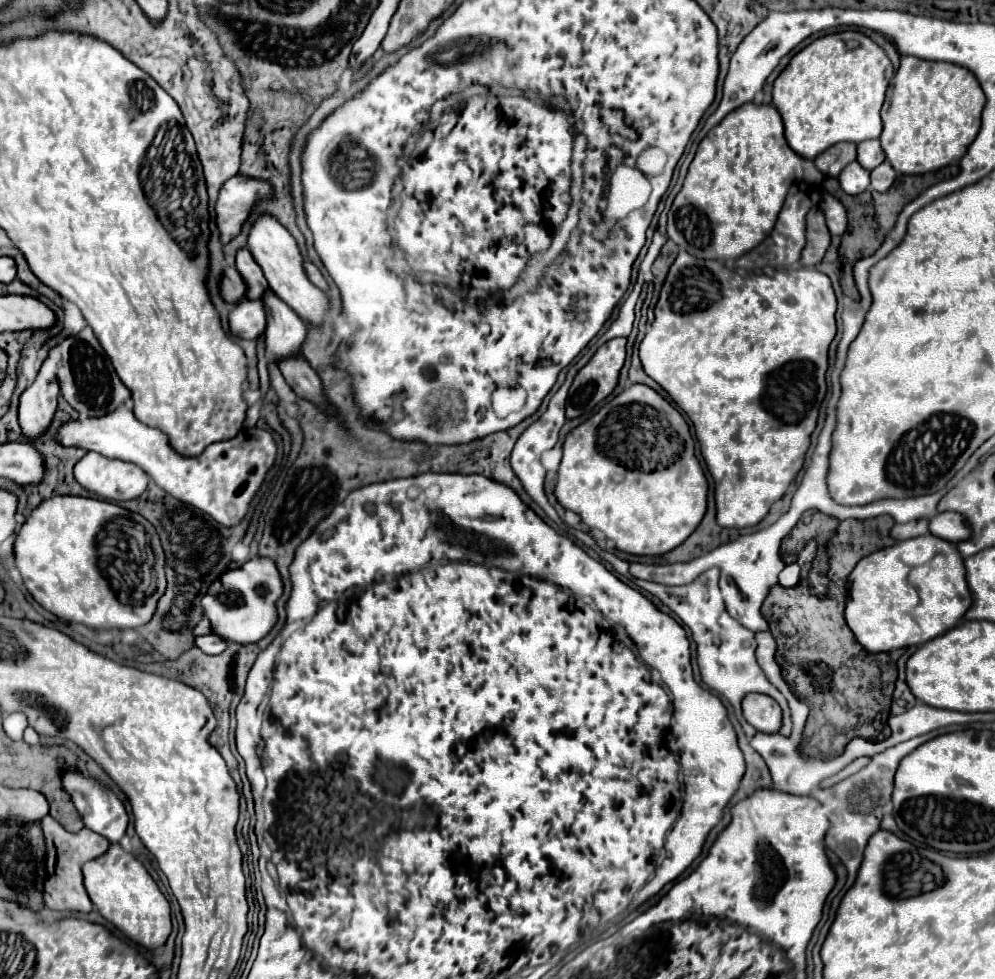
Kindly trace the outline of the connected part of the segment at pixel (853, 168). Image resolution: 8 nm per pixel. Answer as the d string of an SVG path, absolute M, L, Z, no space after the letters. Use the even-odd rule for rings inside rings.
M852 162L842 170L838 180L846 194L862 194L870 184L870 172L862 168L858 162Z

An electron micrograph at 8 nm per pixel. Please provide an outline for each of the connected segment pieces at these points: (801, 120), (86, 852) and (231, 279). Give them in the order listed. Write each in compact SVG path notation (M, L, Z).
M836 32L816 38L812 44L802 48L792 56L788 66L780 72L774 82L774 106L782 114L786 140L792 150L808 160L814 160L822 150L838 144L838 142L864 142L870 138L878 138L882 132L880 110L886 98L886 86L894 76L894 68L886 52L862 32Z
M46 816L42 820L42 830L44 830L44 838L46 838L46 882L44 882L44 902L50 910L58 910L58 912L92 912L94 904L90 902L84 884L82 884L82 866L88 860L94 860L98 856L102 856L110 842L92 832L90 828L82 828L80 832L72 834L66 832L52 816Z
M226 268L224 276L220 280L220 296L224 298L224 302L234 304L238 302L246 292L246 286L240 278L240 274L236 272L236 268Z

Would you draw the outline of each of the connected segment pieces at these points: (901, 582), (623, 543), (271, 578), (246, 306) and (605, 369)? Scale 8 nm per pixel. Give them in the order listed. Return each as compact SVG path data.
M932 534L896 542L894 546L882 548L862 558L862 562L858 562L848 577L849 592L844 610L846 624L852 630L856 642L868 652L890 652L906 646L920 646L954 628L972 604L972 594L966 586L962 562L964 558L956 552L952 542L946 542Z
M632 384L612 398L592 418L568 432L562 446L562 462L556 480L556 500L576 512L582 522L604 532L620 552L658 556L680 546L700 524L706 512L708 482L694 454L694 440L682 414L658 392L644 384Z
M252 558L236 570L224 572L210 584L206 598L202 598L204 616L210 620L210 628L220 638L238 644L250 644L262 640L276 624L276 600L282 594L282 580L276 564L270 558Z
M242 300L228 314L230 332L244 340L256 340L266 330L266 312L260 300Z
M614 338L598 348L598 352L592 356L592 360L576 374L576 378L572 382L572 388L570 388L570 394L566 400L566 416L568 418L578 418L582 414L592 412L594 406L616 388L620 370L624 366L624 358L626 358L626 338Z

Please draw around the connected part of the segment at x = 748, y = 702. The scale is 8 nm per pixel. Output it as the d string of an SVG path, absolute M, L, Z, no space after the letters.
M746 694L742 700L742 714L748 724L752 724L758 732L774 734L780 728L782 710L774 698L766 694Z

